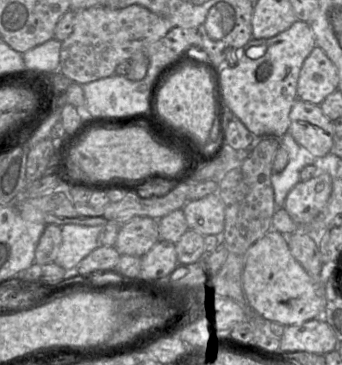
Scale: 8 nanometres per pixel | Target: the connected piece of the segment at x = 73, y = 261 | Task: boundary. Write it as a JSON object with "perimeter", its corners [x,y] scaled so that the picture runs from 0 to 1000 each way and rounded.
{"perimeter":[[[193,614],[181,625],[181,668],[158,721],[216,740],[269,688],[287,679],[287,647],[301,619]]]}

